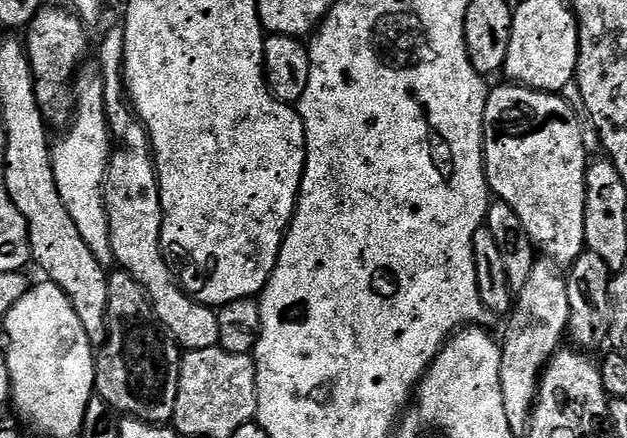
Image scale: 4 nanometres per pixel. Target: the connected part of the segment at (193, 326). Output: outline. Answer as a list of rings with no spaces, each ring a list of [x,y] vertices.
[[[121,25],[114,26],[102,38],[102,43],[98,46],[98,58],[102,61],[100,65],[100,77],[104,80],[104,104],[106,105],[106,123],[110,125],[110,137],[112,139],[112,149],[110,152],[110,162],[106,166],[106,185],[104,187],[104,197],[106,200],[106,211],[108,212],[108,224],[110,225],[110,253],[113,261],[119,262],[121,269],[125,273],[131,274],[139,284],[144,288],[147,298],[150,300],[150,307],[154,310],[155,316],[158,317],[158,323],[161,324],[162,329],[178,343],[183,351],[187,350],[203,350],[204,348],[212,348],[218,345],[220,340],[220,320],[218,319],[218,312],[215,307],[205,306],[202,302],[197,302],[195,298],[191,298],[185,290],[182,289],[175,271],[172,269],[171,263],[168,261],[162,244],[162,201],[160,200],[160,192],[158,191],[158,171],[154,169],[154,152],[150,149],[150,136],[146,133],[146,126],[138,119],[138,115],[134,112],[134,107],[128,101],[126,93],[126,83],[122,73],[122,61],[124,61],[124,40],[126,39],[125,29]]]

